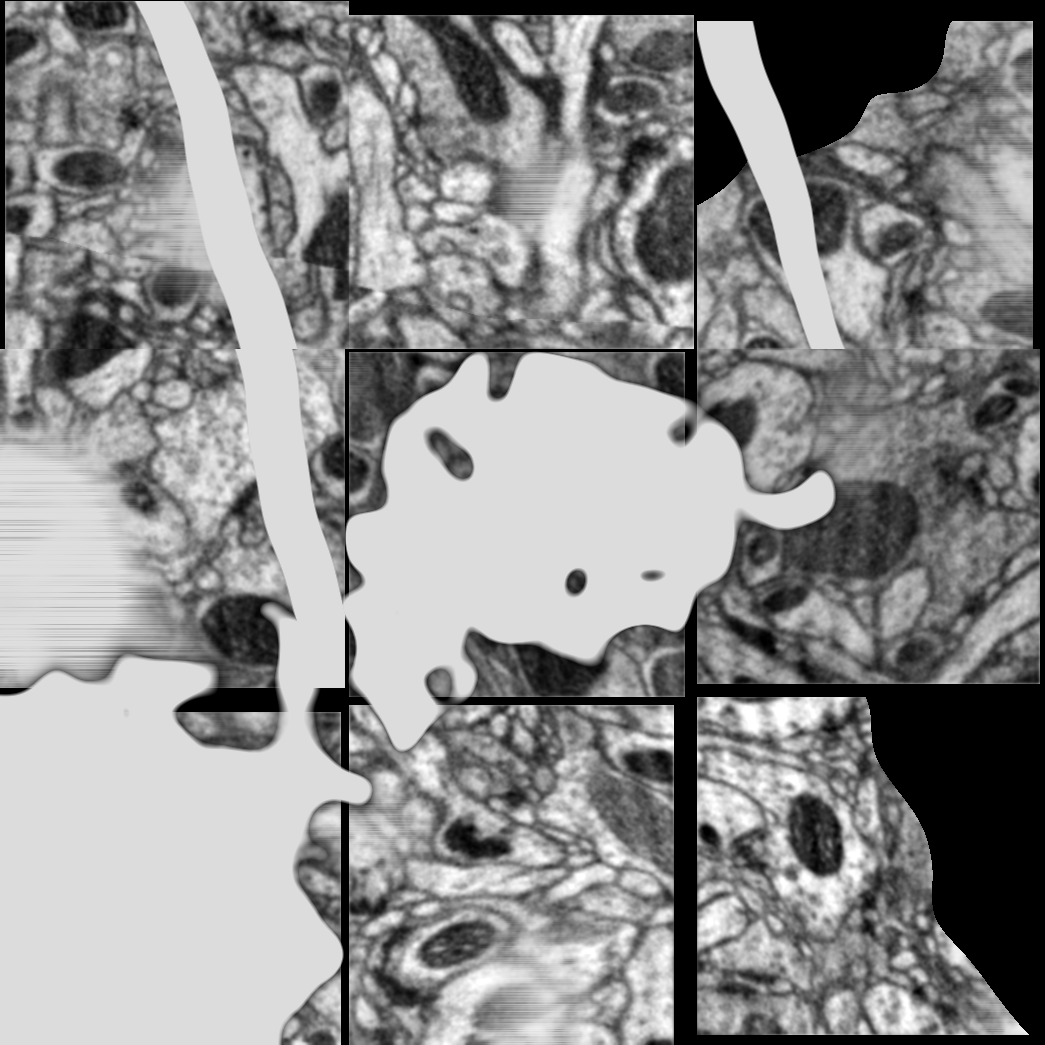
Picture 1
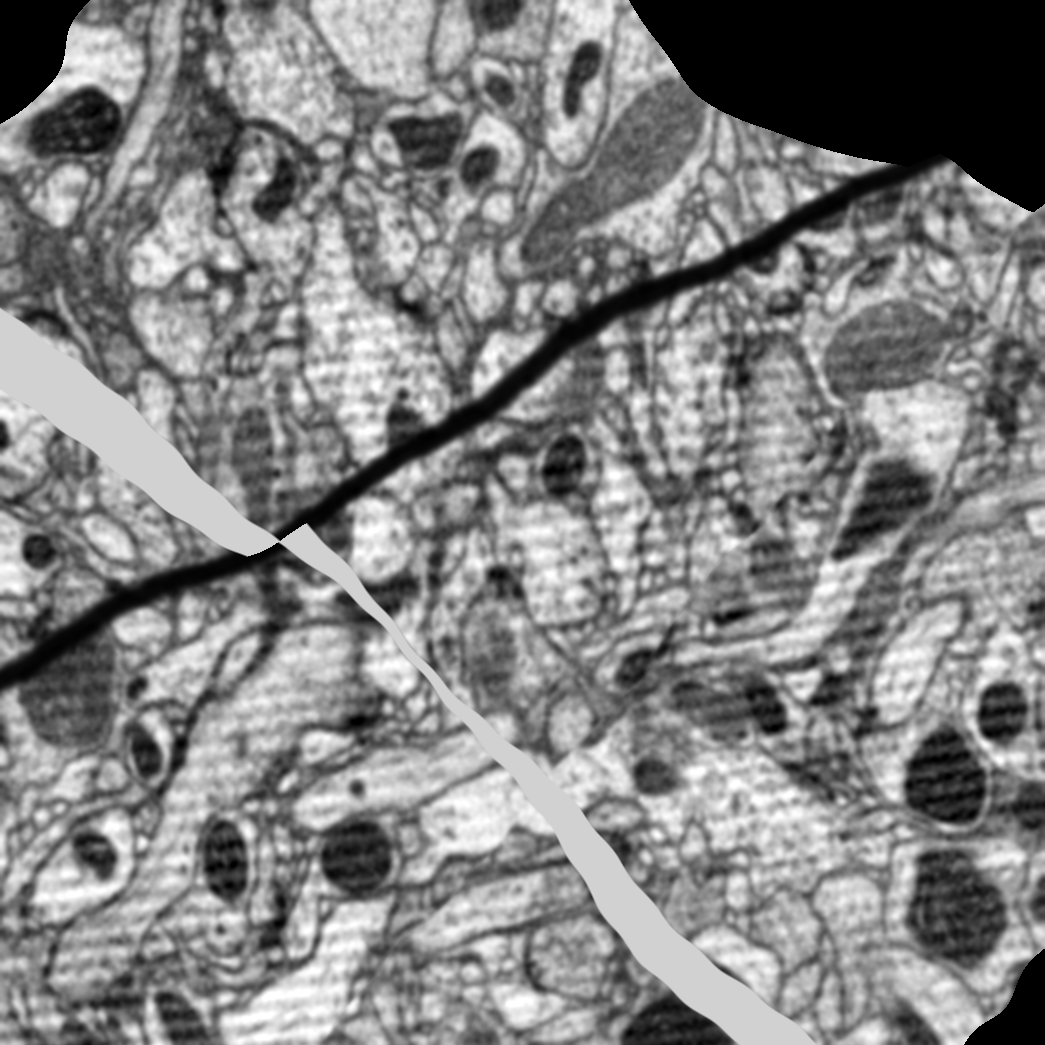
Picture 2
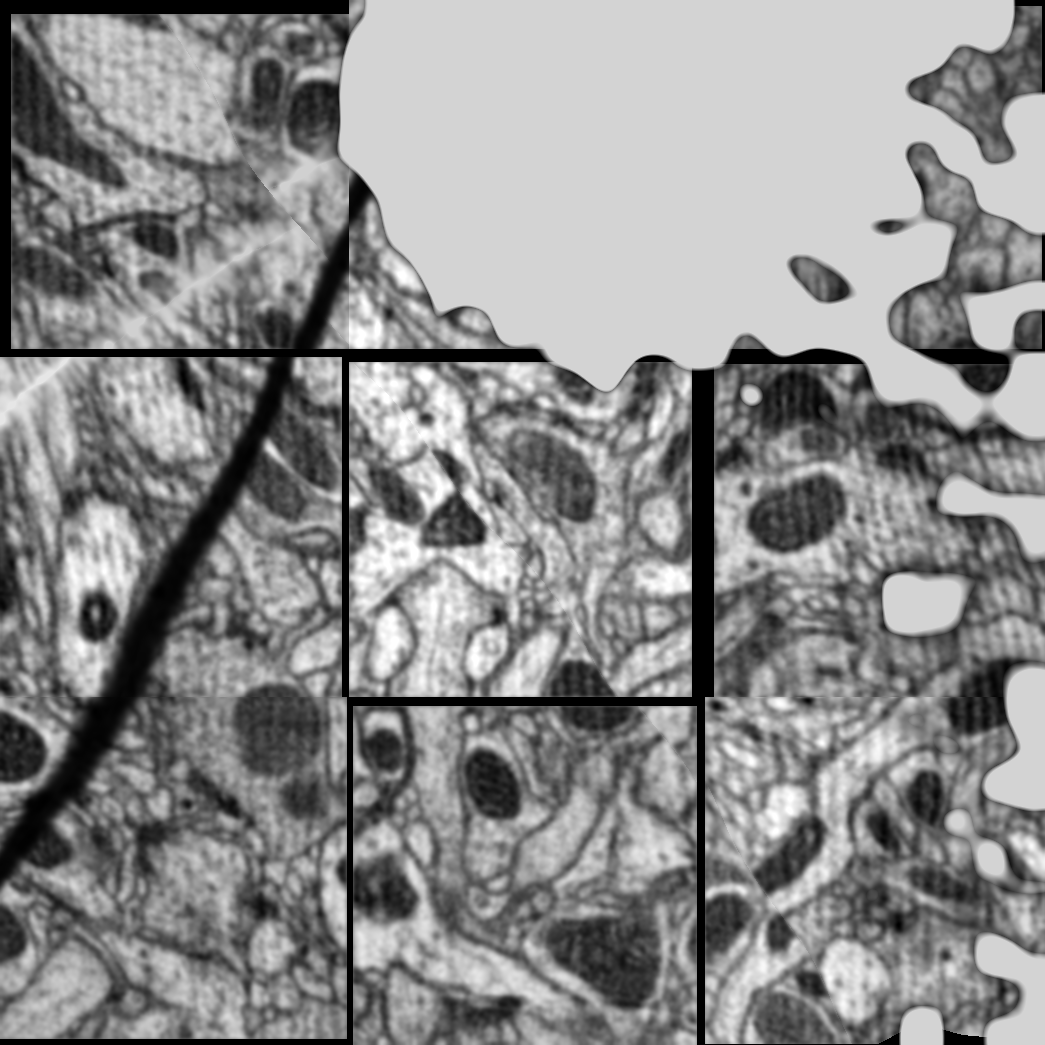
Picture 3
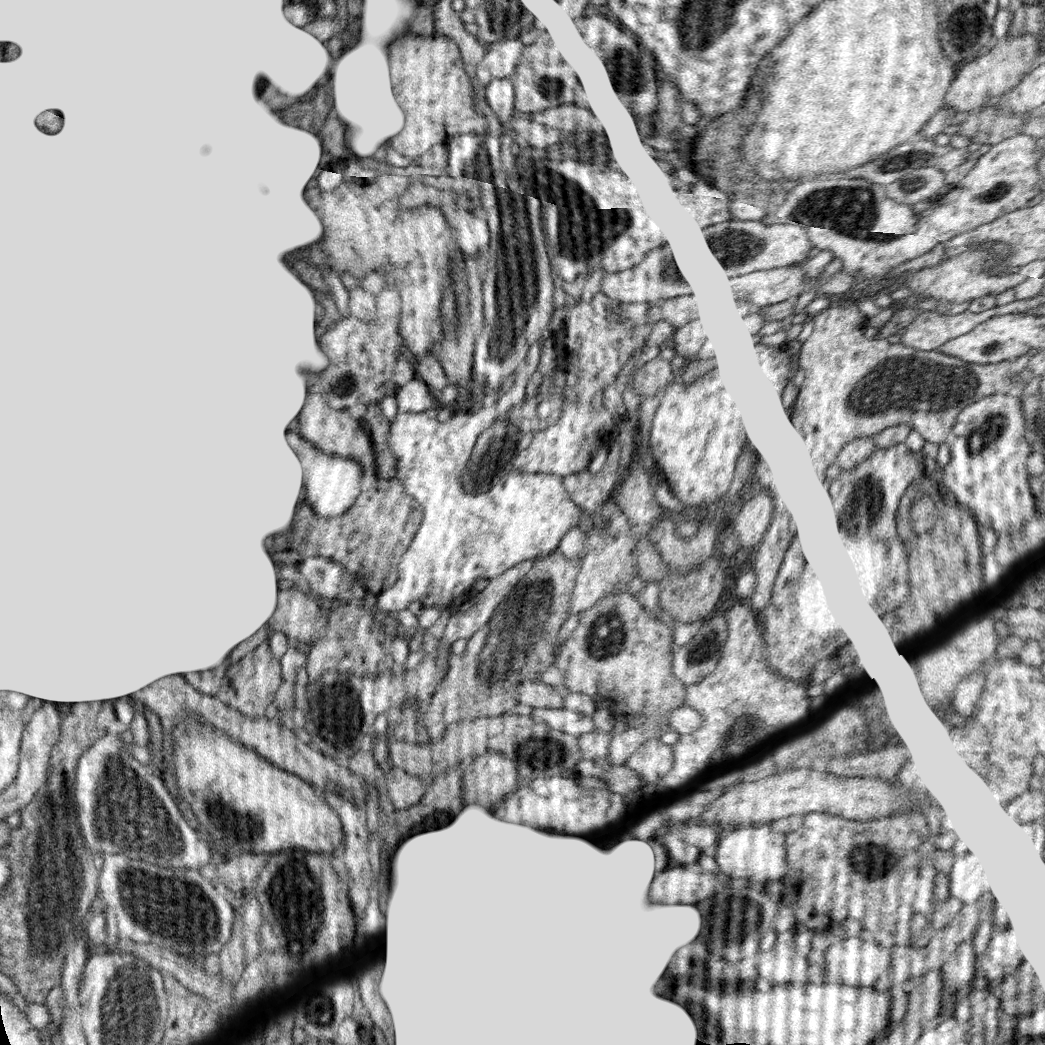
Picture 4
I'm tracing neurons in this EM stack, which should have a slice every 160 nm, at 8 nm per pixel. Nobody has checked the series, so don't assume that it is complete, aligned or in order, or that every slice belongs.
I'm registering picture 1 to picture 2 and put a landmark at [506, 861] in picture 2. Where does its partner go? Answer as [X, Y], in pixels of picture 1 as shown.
[271, 216]

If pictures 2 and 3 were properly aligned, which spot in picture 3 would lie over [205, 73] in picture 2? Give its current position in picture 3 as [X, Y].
[38, 209]

